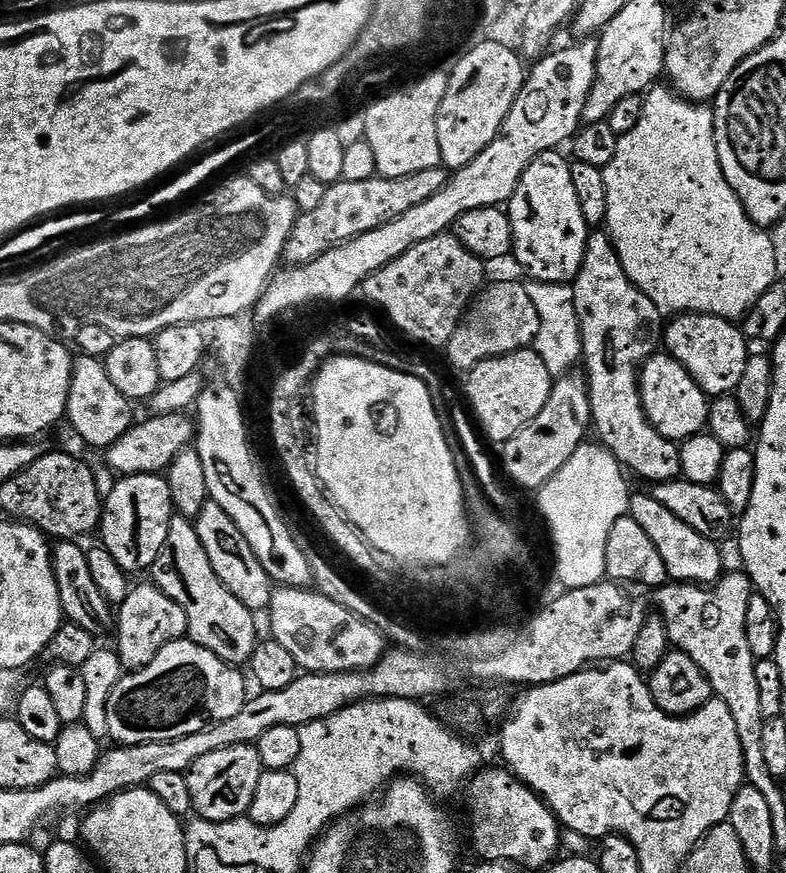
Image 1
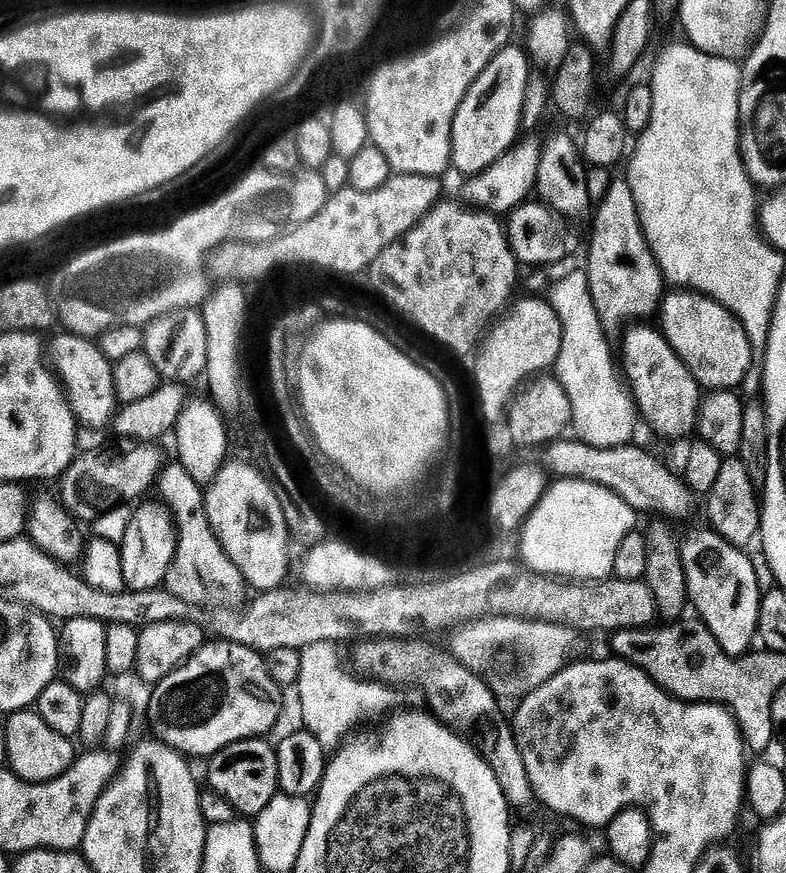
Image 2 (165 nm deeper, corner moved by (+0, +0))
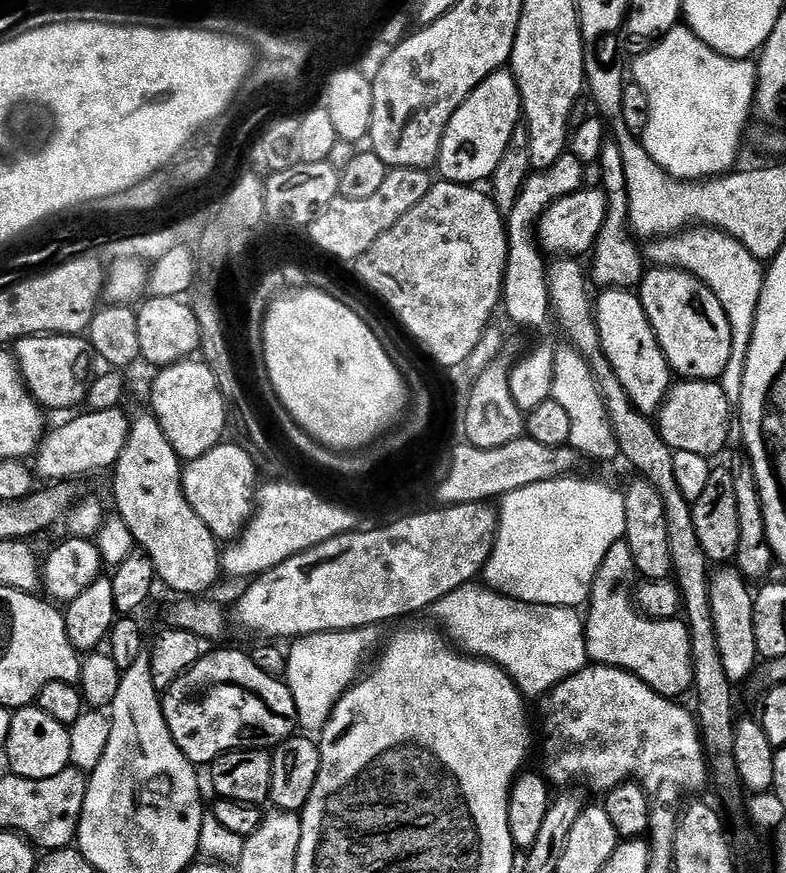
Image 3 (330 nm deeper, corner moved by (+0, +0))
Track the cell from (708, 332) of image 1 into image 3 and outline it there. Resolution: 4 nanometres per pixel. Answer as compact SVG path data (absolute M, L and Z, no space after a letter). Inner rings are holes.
M671 266L645 271L638 295L673 373L692 380L723 377L732 357L732 331L722 302L692 272Z

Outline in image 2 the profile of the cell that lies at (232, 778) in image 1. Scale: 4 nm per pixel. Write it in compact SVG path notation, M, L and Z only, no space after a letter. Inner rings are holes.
M264 738L234 742L207 761L207 787L228 802L237 817L257 817L278 795L276 767L271 764L274 752L268 742Z

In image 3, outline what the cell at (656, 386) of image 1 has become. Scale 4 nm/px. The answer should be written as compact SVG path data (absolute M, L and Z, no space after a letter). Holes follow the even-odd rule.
M605 288L594 300L596 325L600 331L600 347L608 357L616 376L627 390L636 409L643 416L652 418L659 413L672 389L674 373L668 365L666 354L652 329L646 310L642 306L639 295L626 288Z

